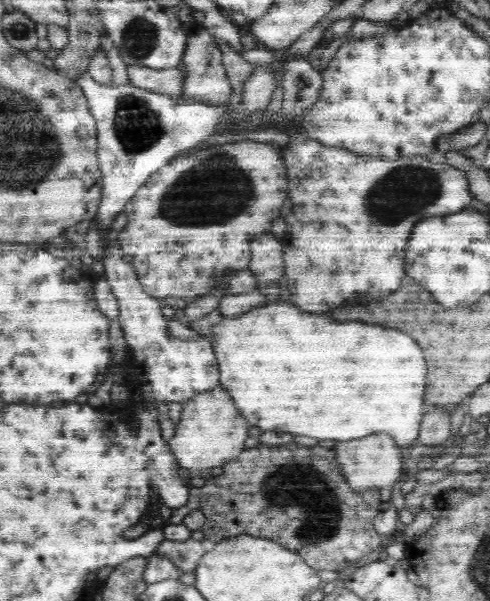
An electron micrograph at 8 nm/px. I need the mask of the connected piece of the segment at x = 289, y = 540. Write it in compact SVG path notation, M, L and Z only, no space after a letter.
M297 444L263 446L245 449L221 467L223 474L214 478L211 476L212 479L205 480L205 485L200 488L199 510L206 518L200 530L205 539L218 543L245 534L272 539L296 551L315 571L341 570L349 562L355 562L380 548L381 534L373 526L373 518L384 507L379 488L351 489L340 470L340 463L336 461L336 452L319 446L305 448Z

